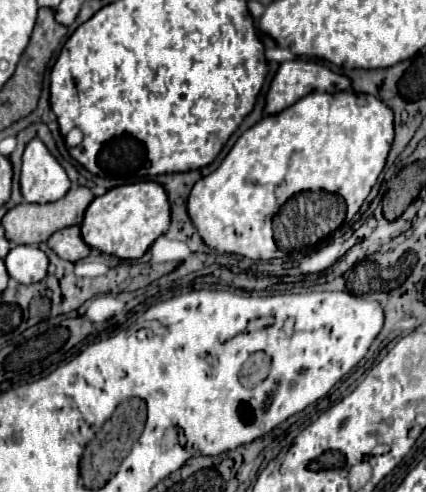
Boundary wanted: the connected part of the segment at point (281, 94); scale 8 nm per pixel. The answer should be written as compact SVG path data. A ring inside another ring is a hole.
M297 58L291 62L283 62L271 82L271 88L267 92L267 106L265 112L267 114L277 114L281 110L285 110L287 106L295 104L299 98L307 96L309 92L341 92L341 90L349 90L351 88L351 80L343 74L337 74L333 70L329 70L327 66L323 66L316 60L305 58Z

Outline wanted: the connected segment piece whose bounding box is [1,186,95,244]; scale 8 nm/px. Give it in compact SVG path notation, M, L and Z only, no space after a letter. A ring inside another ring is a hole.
M75 186L61 200L51 202L51 204L23 202L23 204L11 208L5 214L5 218L1 220L1 224L5 228L5 236L15 244L41 244L41 242L47 242L53 232L57 232L61 228L67 228L67 226L81 224L83 216L85 216L85 210L87 210L87 206L91 204L93 198L95 196L87 186Z

